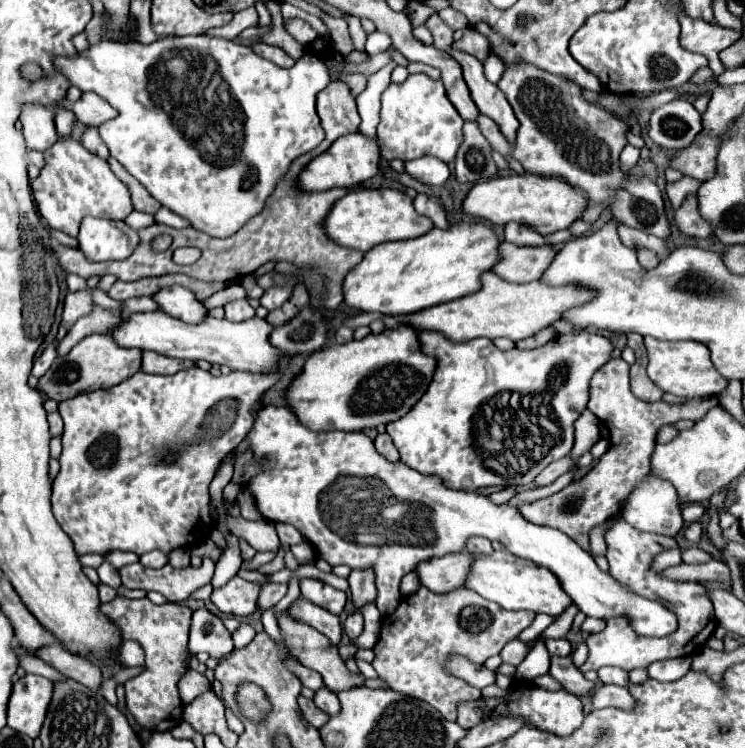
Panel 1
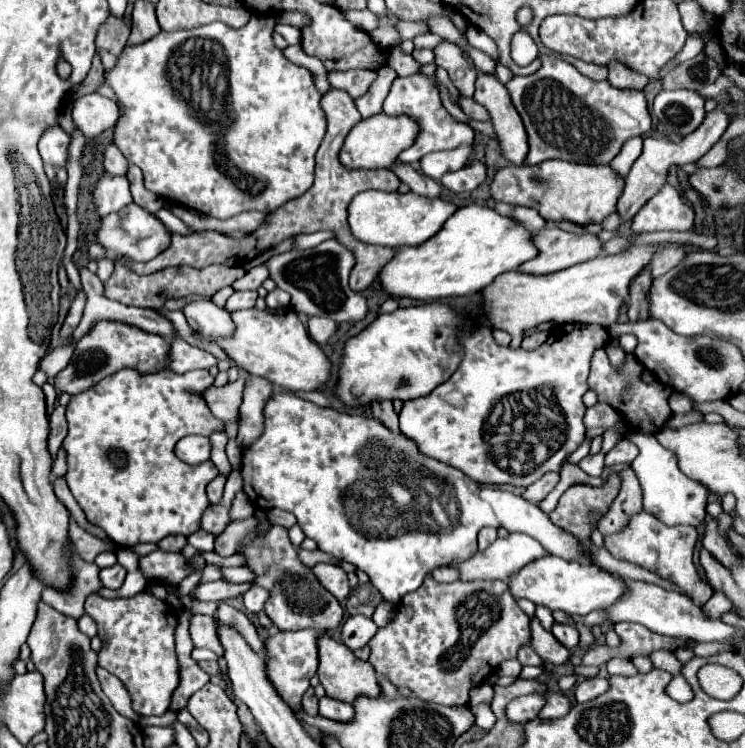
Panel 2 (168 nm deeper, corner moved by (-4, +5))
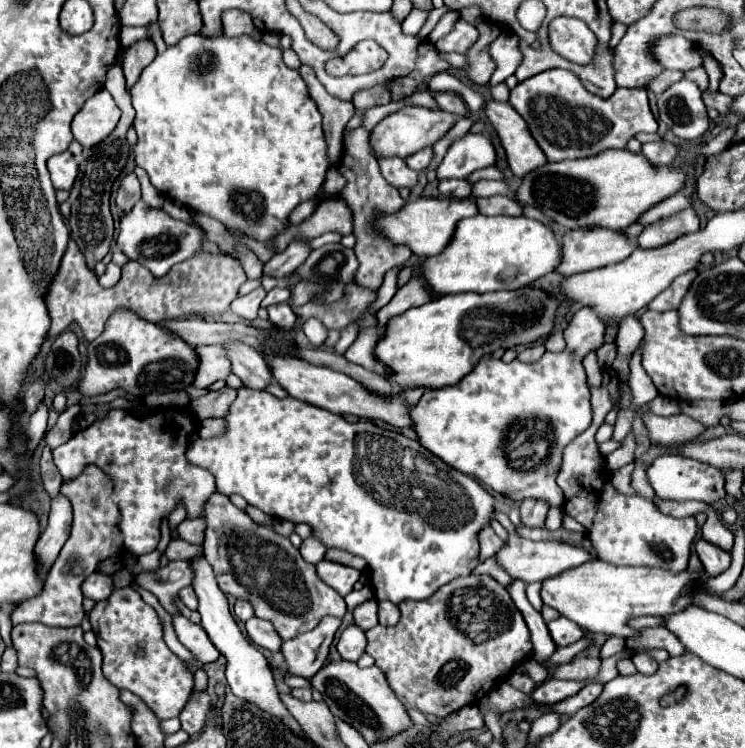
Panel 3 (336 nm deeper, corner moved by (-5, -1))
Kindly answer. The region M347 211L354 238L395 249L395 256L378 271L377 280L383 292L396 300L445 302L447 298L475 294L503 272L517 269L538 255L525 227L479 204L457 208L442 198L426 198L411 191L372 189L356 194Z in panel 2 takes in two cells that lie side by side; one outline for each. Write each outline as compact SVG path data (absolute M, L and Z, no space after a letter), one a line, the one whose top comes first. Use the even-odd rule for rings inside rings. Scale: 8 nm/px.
M372 189L354 196L347 210L347 222L352 236L358 241L397 249L405 245L419 246L429 241L456 209L456 205L442 198L426 198L411 191L400 193Z
M479 204L456 209L456 212L446 220L445 225L427 242L419 246L399 246L395 249L395 256L378 271L377 280L380 288L388 297L396 300L408 298L419 300L422 303L445 302L447 298L455 296L468 296L482 291L503 272L519 268L523 262L529 261L538 255L534 247L532 235L527 233L525 227L516 221L498 214L495 209Z

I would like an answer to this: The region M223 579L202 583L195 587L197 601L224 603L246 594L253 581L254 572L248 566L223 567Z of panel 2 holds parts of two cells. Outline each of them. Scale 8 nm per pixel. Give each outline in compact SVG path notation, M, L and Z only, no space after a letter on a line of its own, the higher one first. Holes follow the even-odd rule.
M242 565L240 567L223 567L221 570L223 580L235 583L253 583L255 581L254 572L248 566Z
M220 579L197 585L194 593L197 601L224 603L227 600L246 594L251 585L248 582L235 583Z

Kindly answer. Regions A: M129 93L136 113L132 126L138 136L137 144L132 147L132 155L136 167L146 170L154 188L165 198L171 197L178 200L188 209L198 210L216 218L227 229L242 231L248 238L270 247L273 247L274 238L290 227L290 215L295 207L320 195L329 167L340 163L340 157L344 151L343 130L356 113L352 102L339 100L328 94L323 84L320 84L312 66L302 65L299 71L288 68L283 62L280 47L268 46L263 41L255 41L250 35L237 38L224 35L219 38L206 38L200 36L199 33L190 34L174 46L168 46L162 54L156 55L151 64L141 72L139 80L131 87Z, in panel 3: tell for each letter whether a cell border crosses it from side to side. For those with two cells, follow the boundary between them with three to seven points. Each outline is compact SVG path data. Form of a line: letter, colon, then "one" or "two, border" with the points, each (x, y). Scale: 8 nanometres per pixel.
A: two, border (299, 71), (321, 116), (321, 129), (327, 144), (327, 161), (330, 165)

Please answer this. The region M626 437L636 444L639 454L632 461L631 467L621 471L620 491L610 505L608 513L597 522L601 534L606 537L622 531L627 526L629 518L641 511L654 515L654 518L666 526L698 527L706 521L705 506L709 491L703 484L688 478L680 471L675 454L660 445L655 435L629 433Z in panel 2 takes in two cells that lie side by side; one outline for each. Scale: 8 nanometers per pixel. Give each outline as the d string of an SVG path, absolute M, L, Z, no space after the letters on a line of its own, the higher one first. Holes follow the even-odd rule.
M629 433L626 437L639 448L638 456L631 463L631 470L634 470L640 484L642 511L654 515L654 518L666 526L698 527L706 521L705 506L709 491L703 484L688 478L680 471L675 454L660 445L655 435Z
M631 467L623 469L621 479L616 499L610 505L608 513L597 522L597 528L604 537L622 531L629 518L642 511L642 492L634 470Z

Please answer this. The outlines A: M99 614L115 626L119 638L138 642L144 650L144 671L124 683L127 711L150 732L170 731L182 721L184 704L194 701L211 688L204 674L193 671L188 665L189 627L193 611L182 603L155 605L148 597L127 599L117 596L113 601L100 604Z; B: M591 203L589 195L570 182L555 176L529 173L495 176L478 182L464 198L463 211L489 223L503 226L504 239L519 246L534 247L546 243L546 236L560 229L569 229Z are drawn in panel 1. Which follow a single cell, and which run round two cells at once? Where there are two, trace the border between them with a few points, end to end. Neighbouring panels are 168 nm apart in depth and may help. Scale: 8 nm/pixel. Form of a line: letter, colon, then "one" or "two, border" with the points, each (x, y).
A: two, border (188, 665), (177, 681), (177, 692), (179, 698), (184, 703)
B: two, border (502, 225), (508, 221), (523, 223), (544, 237)

